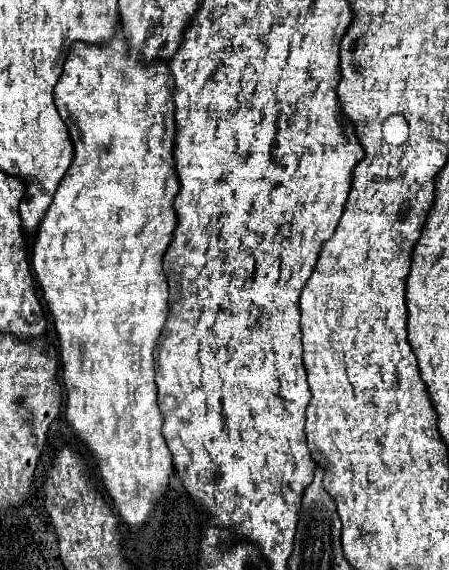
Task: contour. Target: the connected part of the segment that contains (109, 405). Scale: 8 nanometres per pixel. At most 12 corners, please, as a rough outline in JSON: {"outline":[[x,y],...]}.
{"outline":[[122,26],[54,88],[38,224],[66,416],[130,528],[168,486],[154,346],[172,76]]}

